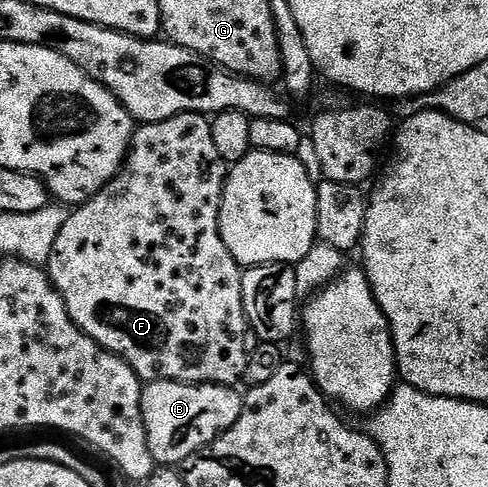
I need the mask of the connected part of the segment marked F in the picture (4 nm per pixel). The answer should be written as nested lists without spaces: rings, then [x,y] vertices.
[[[182,113],[173,119],[165,119],[152,125],[140,124],[131,139],[131,148],[127,150],[127,160],[124,161],[117,176],[100,193],[68,212],[61,227],[61,235],[57,235],[57,243],[53,243],[53,255],[47,260],[45,272],[55,284],[55,289],[61,295],[73,323],[105,351],[109,351],[114,357],[120,357],[144,383],[186,381],[234,386],[244,380],[249,354],[249,346],[247,347],[249,326],[243,310],[243,269],[233,259],[233,255],[229,255],[219,230],[223,183],[228,172],[228,166],[221,159],[213,143],[210,120],[204,114]]]

